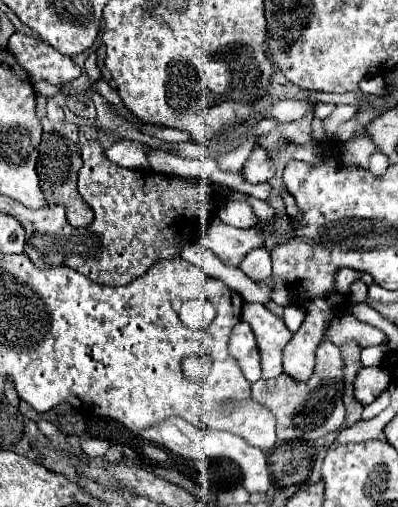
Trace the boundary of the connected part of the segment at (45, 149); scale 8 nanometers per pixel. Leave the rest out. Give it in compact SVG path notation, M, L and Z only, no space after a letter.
M51 132L41 136L41 146L39 146L39 158L37 158L37 174L41 178L43 192L47 194L49 204L61 204L67 208L67 220L71 226L89 226L93 220L93 210L91 206L81 198L77 190L77 172L83 166L81 156L79 156L79 146L71 142L67 136Z

